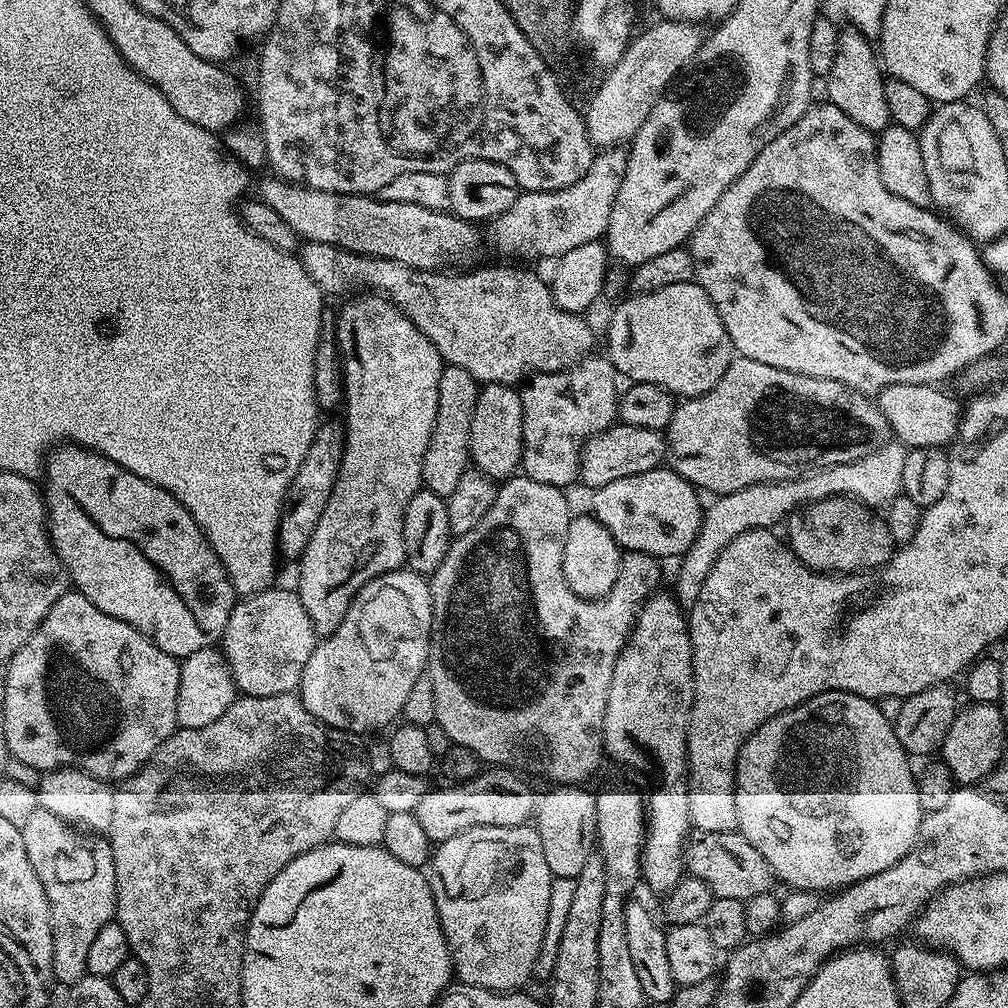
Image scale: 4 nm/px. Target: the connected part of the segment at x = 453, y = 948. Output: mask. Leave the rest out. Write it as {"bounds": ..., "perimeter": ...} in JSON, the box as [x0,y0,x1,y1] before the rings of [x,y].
{"bounds":[430,826,554,992],"perimeter":[[[521,826],[518,828],[471,828],[449,840],[439,841],[438,847],[433,851],[430,861],[430,883],[434,902],[438,910],[440,925],[452,955],[454,976],[459,983],[472,984],[475,988],[485,988],[491,992],[514,992],[525,987],[524,983],[533,979],[538,962],[538,954],[544,945],[546,922],[550,910],[550,890],[554,879],[550,866],[546,866],[546,857],[542,854],[542,838],[538,838],[535,827]]]}

